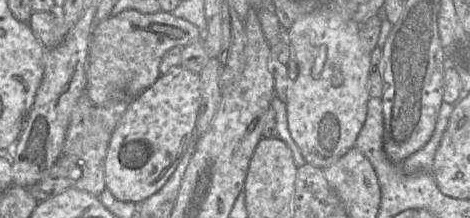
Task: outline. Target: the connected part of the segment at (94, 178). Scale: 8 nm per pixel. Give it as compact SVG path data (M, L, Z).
M84 92L73 109L70 124L66 133L62 154L78 158L81 177L76 180L74 188L86 191L99 198L106 188L104 177L104 160L107 154L111 134L105 132L101 124L91 117L92 107L96 106Z

